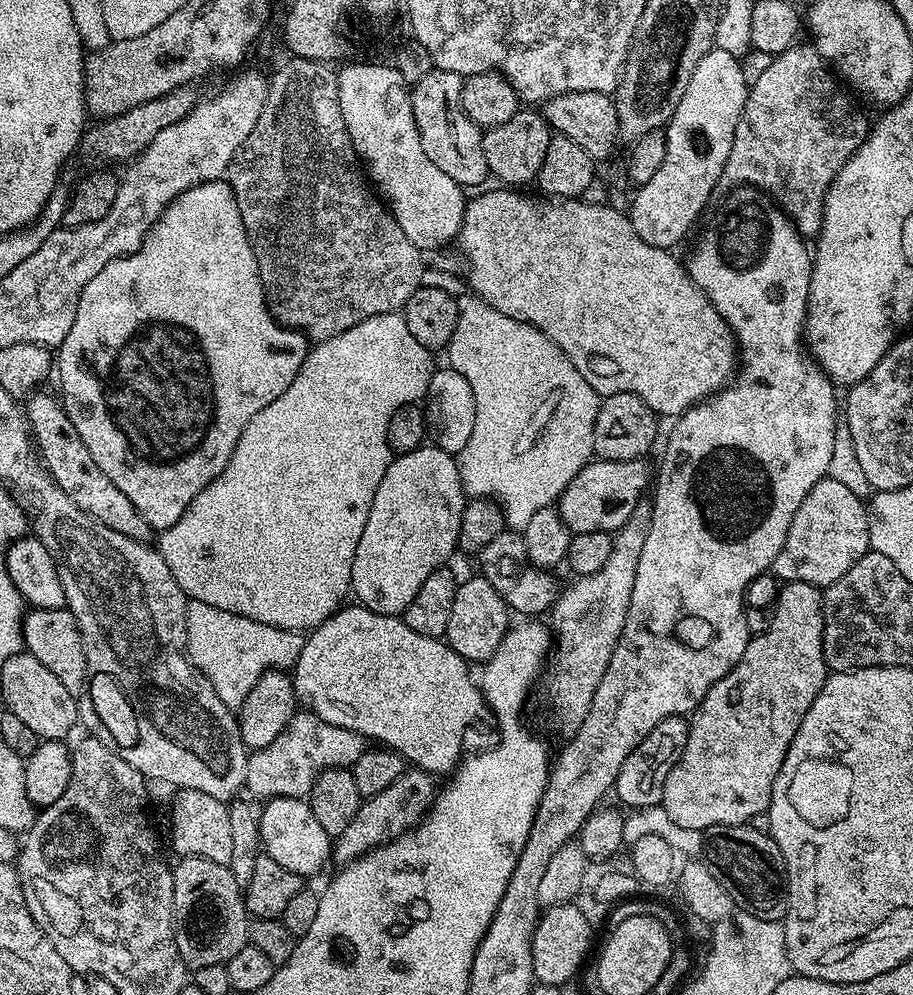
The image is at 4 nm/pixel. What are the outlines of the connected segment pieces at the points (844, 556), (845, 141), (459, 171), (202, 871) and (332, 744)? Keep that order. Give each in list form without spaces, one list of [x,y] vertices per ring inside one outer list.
[[[825,478],[802,498],[802,506],[798,506],[798,514],[794,514],[794,522],[790,522],[786,542],[771,571],[777,572],[781,581],[789,584],[806,582],[826,590],[869,551],[870,530],[865,501],[841,482]]]
[[[797,42],[767,63],[751,81],[722,180],[725,185],[753,184],[769,192],[801,236],[815,238],[822,226],[824,196],[838,170],[867,138],[870,120],[852,105],[849,93],[811,43]]]
[[[437,67],[425,71],[421,76],[424,77],[417,84],[413,83],[410,91],[414,122],[418,126],[418,138],[422,138],[422,150],[426,150],[426,158],[430,158],[430,162],[434,162],[434,166],[438,166],[445,174],[450,174],[450,178],[454,178],[454,182],[458,182],[465,190],[487,185],[490,173],[486,166],[482,130],[462,110],[465,77]]]
[[[186,856],[175,861],[172,868],[172,885],[174,886],[174,902],[172,903],[172,918],[176,925],[176,945],[185,965],[195,970],[202,966],[227,964],[238,950],[249,944],[248,926],[250,917],[248,907],[244,904],[242,885],[236,881],[231,867],[218,862],[210,862],[210,858]]]
[[[307,710],[297,711],[296,715],[293,716],[292,721],[286,726],[286,730],[282,734],[278,734],[278,738],[274,738],[274,742],[270,742],[270,746],[265,748],[255,749],[249,755],[248,765],[246,766],[246,792],[247,795],[257,796],[260,802],[267,802],[278,798],[279,796],[285,796],[286,798],[304,798],[311,793],[314,782],[318,779],[327,768],[347,768],[351,769],[352,764],[358,757],[362,755],[366,750],[365,737],[359,736],[357,732],[351,732],[350,730],[342,730],[342,726],[330,726],[330,722],[322,722],[322,718],[318,718],[314,713]]]

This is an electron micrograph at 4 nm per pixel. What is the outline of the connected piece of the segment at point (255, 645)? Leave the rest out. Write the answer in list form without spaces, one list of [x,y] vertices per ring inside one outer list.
[[[197,600],[188,601],[186,630],[188,659],[214,686],[218,698],[233,710],[240,709],[242,702],[246,702],[246,694],[254,690],[254,682],[258,682],[264,672],[291,669],[305,641],[301,633],[254,622],[245,616],[230,614],[230,610],[218,610],[218,606],[206,606],[206,602]]]

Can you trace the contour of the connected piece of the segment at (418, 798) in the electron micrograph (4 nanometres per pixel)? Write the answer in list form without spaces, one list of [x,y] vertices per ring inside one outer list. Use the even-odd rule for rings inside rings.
[[[412,766],[403,772],[382,794],[374,794],[367,797],[361,803],[358,814],[354,814],[354,822],[342,830],[340,836],[334,840],[334,860],[337,865],[351,864],[360,856],[365,856],[372,849],[382,844],[395,840],[404,832],[410,832],[428,814],[428,809],[434,803],[434,788],[432,792],[433,777],[429,773],[421,772],[419,768]]]

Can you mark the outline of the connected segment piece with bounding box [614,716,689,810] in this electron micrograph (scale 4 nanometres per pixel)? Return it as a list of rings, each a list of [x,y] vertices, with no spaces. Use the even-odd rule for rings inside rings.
[[[682,716],[662,718],[662,722],[658,722],[658,726],[654,726],[654,730],[650,730],[650,734],[646,734],[643,742],[629,754],[626,762],[622,762],[622,770],[616,779],[614,796],[625,804],[625,809],[654,808],[661,803],[666,778],[670,770],[674,770],[686,746],[688,726],[689,721]]]

